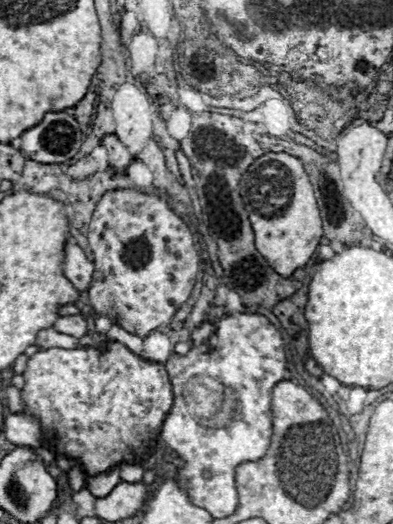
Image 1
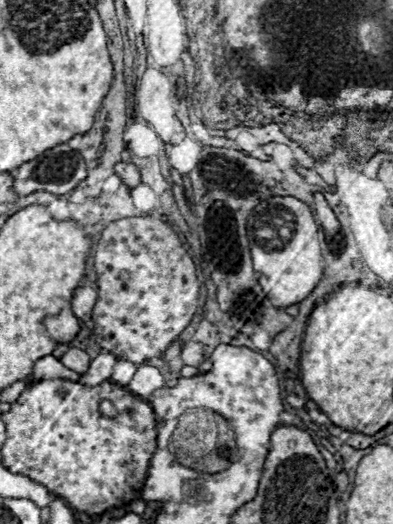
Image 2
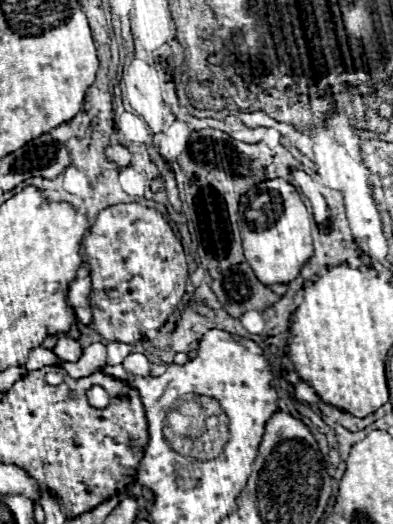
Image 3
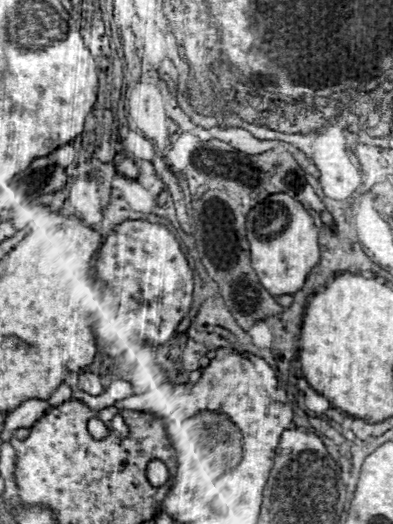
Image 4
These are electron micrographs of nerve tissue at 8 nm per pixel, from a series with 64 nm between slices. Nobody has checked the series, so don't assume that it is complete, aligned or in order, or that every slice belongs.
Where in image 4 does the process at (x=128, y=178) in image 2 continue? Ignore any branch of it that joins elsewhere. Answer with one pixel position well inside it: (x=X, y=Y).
(x=125, y=166)

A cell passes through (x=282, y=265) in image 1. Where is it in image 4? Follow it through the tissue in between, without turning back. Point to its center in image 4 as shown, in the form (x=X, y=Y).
(x=284, y=242)

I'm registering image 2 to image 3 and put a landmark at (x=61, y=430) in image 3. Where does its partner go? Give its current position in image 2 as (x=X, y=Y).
(x=68, y=442)

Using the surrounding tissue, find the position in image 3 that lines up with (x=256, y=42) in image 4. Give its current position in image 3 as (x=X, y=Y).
(x=254, y=27)

